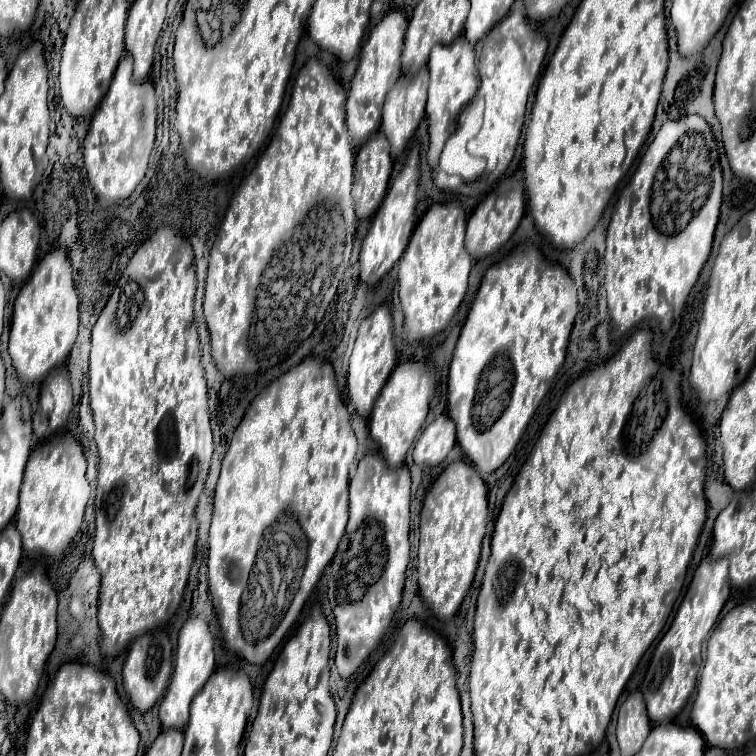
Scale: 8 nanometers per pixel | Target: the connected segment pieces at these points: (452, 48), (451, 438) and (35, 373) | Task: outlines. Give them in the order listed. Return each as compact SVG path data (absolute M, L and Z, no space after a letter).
M459 36L459 40L451 42L451 44L437 44L431 50L429 56L429 98L427 98L427 118L429 118L429 164L437 166L439 162L439 154L445 146L445 140L453 128L455 118L459 116L459 112L471 102L471 98L475 96L479 82L477 82L477 74L475 74L475 48L469 40L465 40L465 36Z
M441 414L437 416L417 438L413 448L413 460L419 466L441 464L455 444L455 422Z
M65 248L51 250L33 270L27 284L21 288L13 304L9 356L19 380L43 382L47 372L55 366L65 364L69 350L77 336L79 326L79 298L75 294L71 262Z

